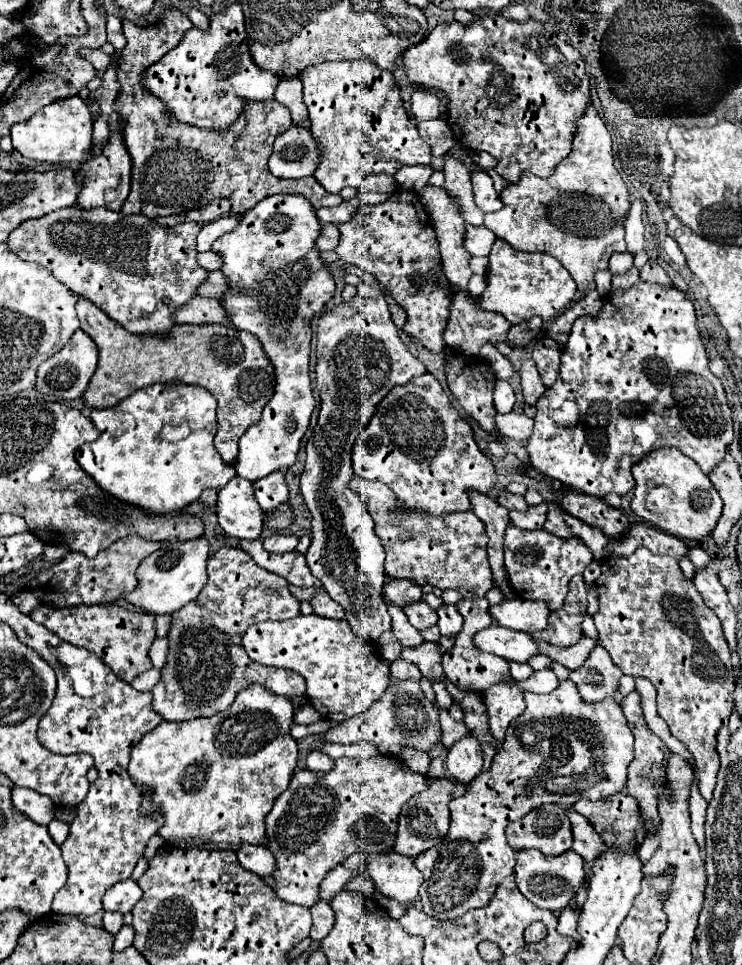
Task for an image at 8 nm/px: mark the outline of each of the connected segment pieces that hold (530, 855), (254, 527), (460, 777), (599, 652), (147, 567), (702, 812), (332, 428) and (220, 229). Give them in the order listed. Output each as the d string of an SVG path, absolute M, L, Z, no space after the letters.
M520 849L516 853L514 877L520 893L536 907L548 911L562 911L568 905L568 901L576 895L580 885L586 881L586 869L584 859L574 851L566 851L558 857L546 857L538 849Z
M234 477L220 489L216 513L227 536L254 541L262 533L264 511L254 499L252 483L242 477Z
M474 737L460 739L448 749L446 771L464 787L482 773L482 749Z
M596 645L582 667L570 673L572 681L578 685L578 691L584 701L602 701L604 697L616 697L618 681L622 677L620 667L612 663L608 651L602 645Z
M204 537L192 539L192 541L172 541L164 545L162 549L148 555L138 571L138 587L132 593L122 595L130 605L142 609L150 615L172 615L186 603L198 597L202 587L206 585L206 561L208 561L208 541Z
M694 775L694 783L690 787L690 817L692 817L692 833L694 839L698 841L698 845L704 845L704 819L706 819L706 805L704 797L700 797L698 785L696 785L696 775Z
M360 283L352 301L320 317L316 347L316 387L320 391L320 417L314 437L306 443L306 469L300 489L312 513L312 543L306 563L326 593L346 611L346 621L358 637L376 643L390 629L390 615L382 601L384 549L374 533L374 519L360 497L346 485L354 477L352 447L364 431L376 405L396 385L422 375L422 363L408 351L392 323L384 287Z
M220 217L220 219L216 219L214 223L204 225L202 231L198 233L198 245L196 245L196 249L198 249L198 251L210 251L212 243L214 243L218 237L222 237L224 233L232 231L232 229L236 227L236 223L238 223L236 217Z

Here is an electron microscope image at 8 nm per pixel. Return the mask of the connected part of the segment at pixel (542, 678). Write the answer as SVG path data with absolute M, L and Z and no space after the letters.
M542 669L542 671L534 671L532 673L532 683L530 681L526 683L526 691L550 693L550 691L556 689L556 685L558 685L556 675L550 669Z

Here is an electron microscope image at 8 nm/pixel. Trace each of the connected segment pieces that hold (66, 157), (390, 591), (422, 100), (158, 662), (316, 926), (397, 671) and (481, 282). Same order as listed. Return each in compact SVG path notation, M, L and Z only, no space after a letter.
M78 95L64 101L54 101L52 105L40 109L40 113L34 113L30 121L12 125L10 137L14 149L22 157L42 163L80 163L92 157L92 117L86 101L82 101Z
M390 581L384 587L384 599L388 599L392 605L404 609L406 605L410 605L412 601L420 601L422 597L422 587L420 585L412 585L410 581Z
M416 91L416 93L412 93L410 101L412 101L412 113L414 113L416 121L428 121L428 119L440 117L440 111L438 111L440 101L434 95Z
M156 639L150 647L150 659L152 659L152 665L156 669L162 669L166 665L166 653L168 653L168 641L166 639Z
M318 901L312 909L312 929L310 929L310 939L312 941L322 941L322 937L332 929L334 925L334 913L332 913L332 907L328 903L322 903Z
M396 659L390 663L390 677L396 681L408 681L408 679L420 681L422 679L422 675L416 675L416 665L406 659Z
M472 275L468 281L468 291L476 297L476 295L482 295L484 289L486 289L486 277L484 275Z

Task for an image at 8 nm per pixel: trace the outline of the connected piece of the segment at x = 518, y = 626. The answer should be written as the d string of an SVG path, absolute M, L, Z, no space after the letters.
M504 599L500 605L490 607L490 615L502 627L524 633L536 633L546 629L550 609L548 605L544 605L544 601Z

